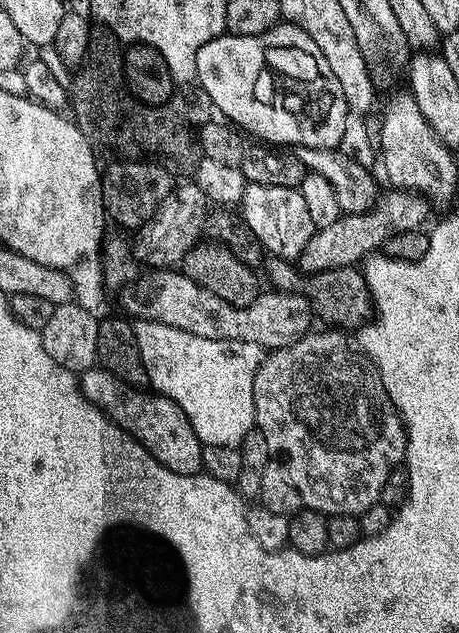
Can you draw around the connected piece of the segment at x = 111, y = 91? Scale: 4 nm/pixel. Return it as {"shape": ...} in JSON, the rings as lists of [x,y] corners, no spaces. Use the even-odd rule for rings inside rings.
{"shape":[[[102,27],[91,30],[88,51],[85,60],[72,81],[69,81],[69,105],[71,115],[89,142],[96,160],[108,159],[154,159],[172,170],[194,170],[201,160],[199,148],[199,132],[206,121],[212,120],[213,106],[209,95],[200,87],[183,87],[174,93],[165,103],[160,105],[142,105],[132,94],[122,70],[113,67],[104,80],[103,60],[106,57],[118,58],[121,53],[121,45],[113,39],[112,34]]]}

